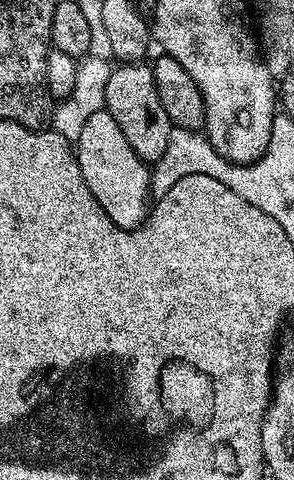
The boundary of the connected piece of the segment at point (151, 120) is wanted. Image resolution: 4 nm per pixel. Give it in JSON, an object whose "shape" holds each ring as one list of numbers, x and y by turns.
{"shape":[[121,62,112,69,107,80,104,111,119,122,119,130,123,130,127,142,131,142,131,150,135,150,141,160,156,162,163,158,167,138,174,126,167,118,167,110,163,110,163,102,159,102,159,90,155,90,153,69,148,63]]}

